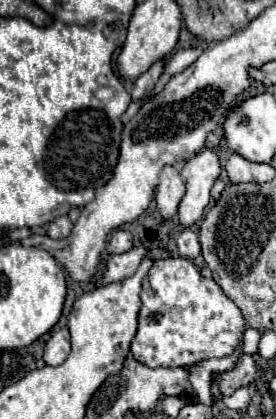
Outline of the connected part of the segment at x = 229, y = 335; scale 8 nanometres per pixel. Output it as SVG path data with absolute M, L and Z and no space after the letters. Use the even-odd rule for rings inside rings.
M169 257L155 261L147 277L143 279L139 327L131 343L131 353L147 367L191 367L203 359L231 355L235 345L241 341L243 331L245 319L241 315L241 309L221 291L215 281L205 279L189 259Z

